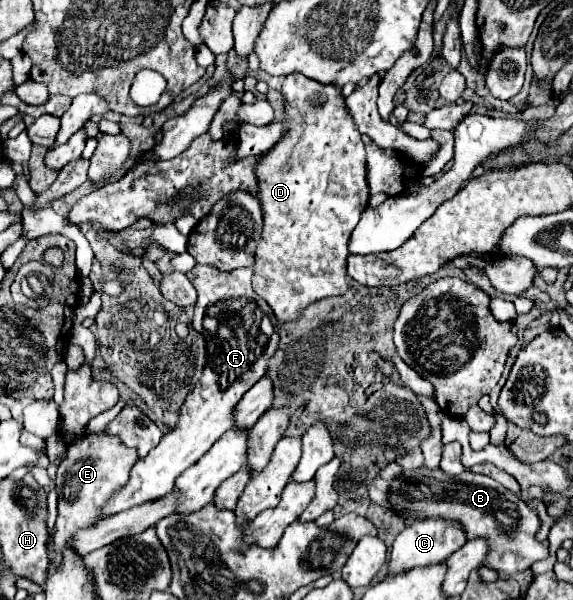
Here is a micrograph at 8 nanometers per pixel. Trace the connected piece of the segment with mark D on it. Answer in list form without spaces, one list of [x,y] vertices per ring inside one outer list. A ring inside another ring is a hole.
[[[288,74],[282,94],[288,104],[284,124],[290,130],[258,162],[260,166],[256,166],[256,176],[260,180],[258,200],[264,210],[264,232],[256,248],[256,274],[252,284],[256,294],[270,304],[278,322],[292,322],[312,302],[342,296],[348,290],[348,240],[360,220],[362,210],[368,206],[370,192],[366,184],[364,144],[340,90],[332,84],[324,86],[304,74]]]

